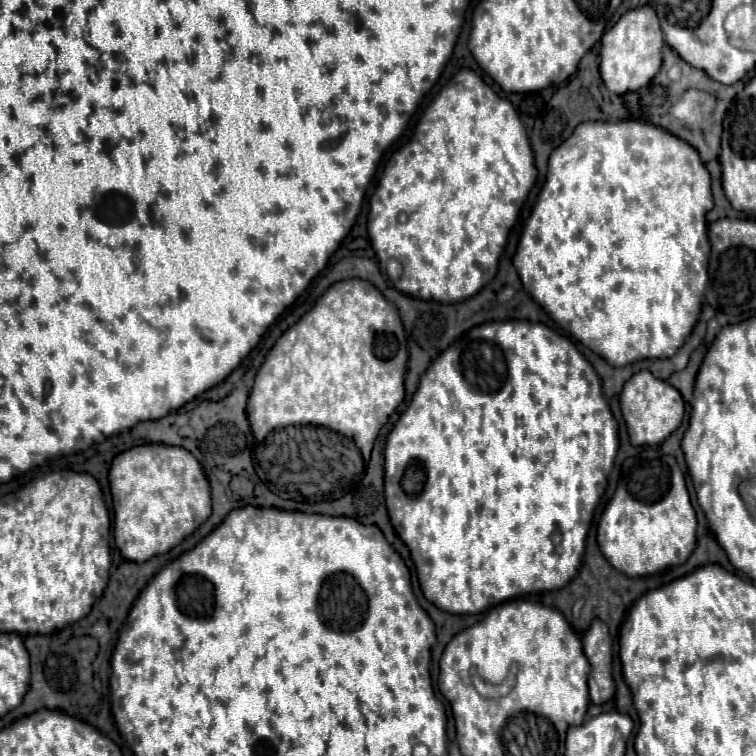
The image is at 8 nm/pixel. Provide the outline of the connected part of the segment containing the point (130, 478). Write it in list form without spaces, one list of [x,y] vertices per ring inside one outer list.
[[[164,443],[138,445],[122,451],[110,465],[110,493],[114,497],[114,541],[120,553],[130,561],[146,561],[152,555],[160,555],[178,545],[186,535],[198,529],[210,517],[210,487],[196,457],[184,447],[172,447]]]

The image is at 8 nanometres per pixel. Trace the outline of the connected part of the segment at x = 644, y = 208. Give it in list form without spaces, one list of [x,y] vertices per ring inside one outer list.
[[[628,119],[618,123],[602,123],[602,121],[580,123],[580,127],[576,127],[576,131],[564,143],[560,143],[560,147],[552,151],[548,161],[546,183],[538,193],[536,205],[526,221],[516,255],[512,259],[522,279],[522,285],[532,295],[532,299],[538,301],[568,335],[572,335],[582,345],[590,347],[594,353],[604,357],[614,367],[626,365],[636,359],[672,357],[682,347],[684,339],[690,335],[694,323],[698,321],[702,295],[708,283],[706,269],[708,269],[710,241],[706,233],[706,213],[712,209],[712,193],[710,193],[710,173],[704,167],[698,151],[680,137],[672,135],[670,131],[646,121]]]

